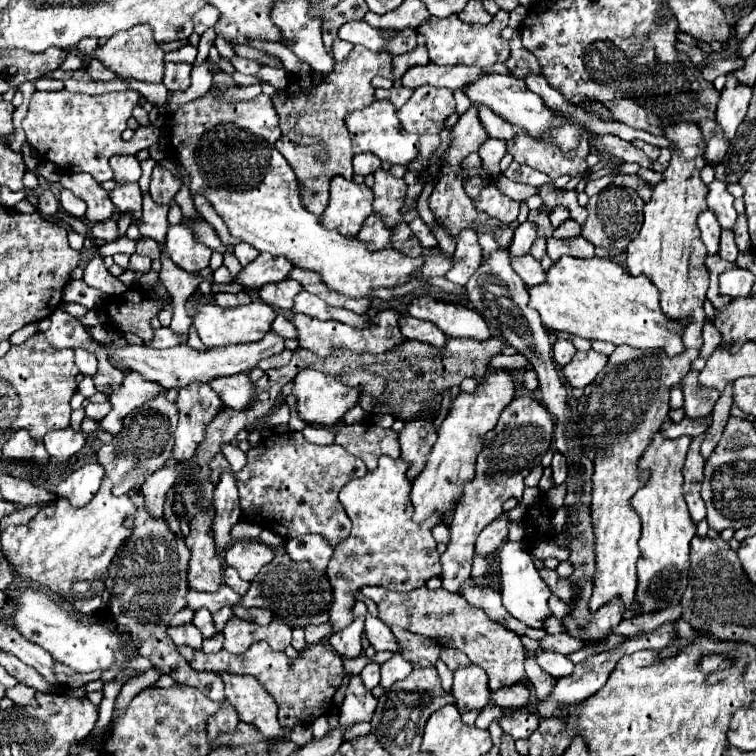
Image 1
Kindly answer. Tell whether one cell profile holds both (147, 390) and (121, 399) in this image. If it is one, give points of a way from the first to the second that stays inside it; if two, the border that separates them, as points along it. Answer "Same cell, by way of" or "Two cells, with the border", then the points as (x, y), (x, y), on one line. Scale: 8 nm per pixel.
Same cell, by way of (134, 396)

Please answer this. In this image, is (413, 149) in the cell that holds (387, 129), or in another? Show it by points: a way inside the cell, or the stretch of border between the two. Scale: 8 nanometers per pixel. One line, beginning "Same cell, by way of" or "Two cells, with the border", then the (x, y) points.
Same cell, by way of (398, 139)

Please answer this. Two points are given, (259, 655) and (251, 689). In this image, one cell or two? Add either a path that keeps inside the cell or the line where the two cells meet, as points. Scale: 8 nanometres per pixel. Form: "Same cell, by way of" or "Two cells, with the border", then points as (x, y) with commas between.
Two cells, with the border (220, 674), (254, 676), (272, 696), (272, 699), (275, 699), (278, 706), (279, 722), (282, 723), (283, 728), (290, 731)

